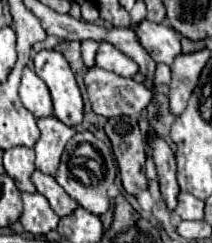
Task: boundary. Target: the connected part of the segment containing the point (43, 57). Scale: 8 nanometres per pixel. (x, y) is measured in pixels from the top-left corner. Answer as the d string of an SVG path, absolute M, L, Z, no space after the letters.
M54 49L38 51L34 55L34 71L52 93L54 115L62 123L76 127L82 121L84 103L74 73L64 55Z

